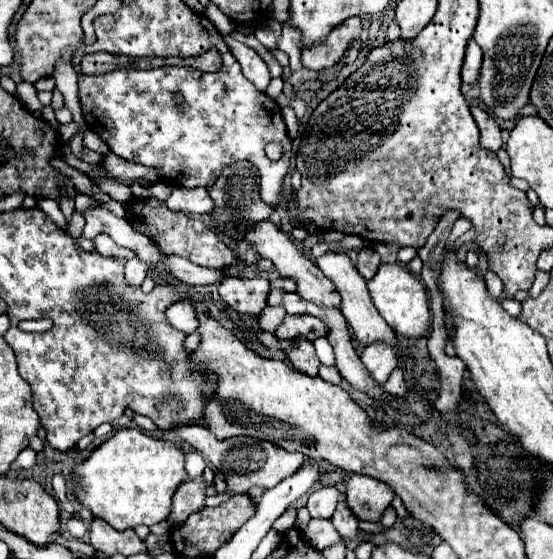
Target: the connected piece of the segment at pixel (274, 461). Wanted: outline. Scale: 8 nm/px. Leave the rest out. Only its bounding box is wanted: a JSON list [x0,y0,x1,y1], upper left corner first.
[175,424,305,494]

